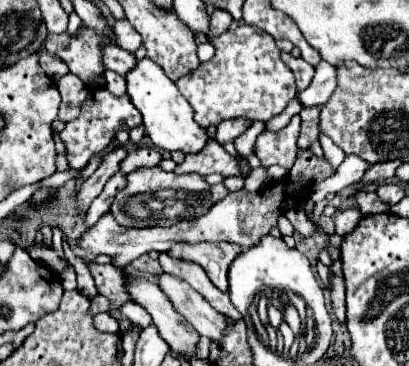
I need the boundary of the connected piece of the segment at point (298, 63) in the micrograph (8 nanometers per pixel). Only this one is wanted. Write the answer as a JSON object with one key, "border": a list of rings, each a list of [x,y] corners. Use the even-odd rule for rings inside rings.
{"border":[[[281,52],[281,60],[293,70],[293,74],[295,74],[295,80],[297,80],[297,90],[301,92],[301,90],[305,90],[309,84],[311,84],[311,80],[313,80],[313,66],[311,64],[307,64],[303,58],[293,58],[291,54],[287,54],[287,52]]]}

